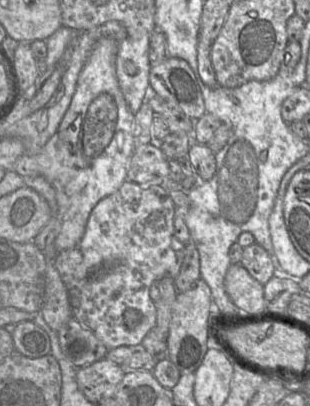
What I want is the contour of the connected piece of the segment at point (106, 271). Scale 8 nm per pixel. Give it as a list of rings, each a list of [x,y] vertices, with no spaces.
[[[126,180],[118,191],[100,200],[93,208],[80,242],[69,250],[58,252],[54,258],[53,263],[68,291],[72,317],[74,317],[82,326],[92,331],[107,349],[113,349],[120,346],[132,347],[141,345],[144,337],[151,329],[156,327],[157,313],[155,302],[153,302],[150,297],[150,287],[155,281],[160,281],[165,276],[170,276],[175,279],[180,272],[184,260],[186,246],[174,235],[174,218],[176,215],[177,208],[172,198],[161,186],[141,186]]]

